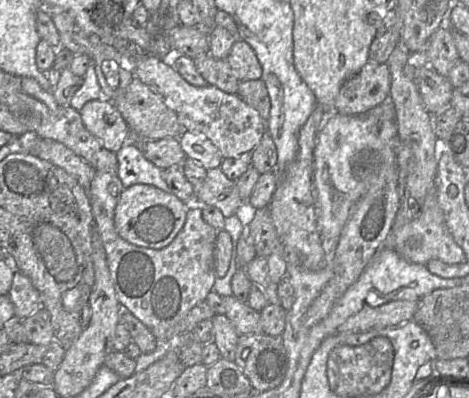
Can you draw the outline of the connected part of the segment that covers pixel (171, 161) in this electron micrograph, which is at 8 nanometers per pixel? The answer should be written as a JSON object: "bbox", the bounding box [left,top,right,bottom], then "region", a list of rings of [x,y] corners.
{"bbox":[141,138,187,170],"region":[[[178,138],[144,141],[141,150],[144,157],[161,170],[181,167],[187,158],[181,149]]]}

